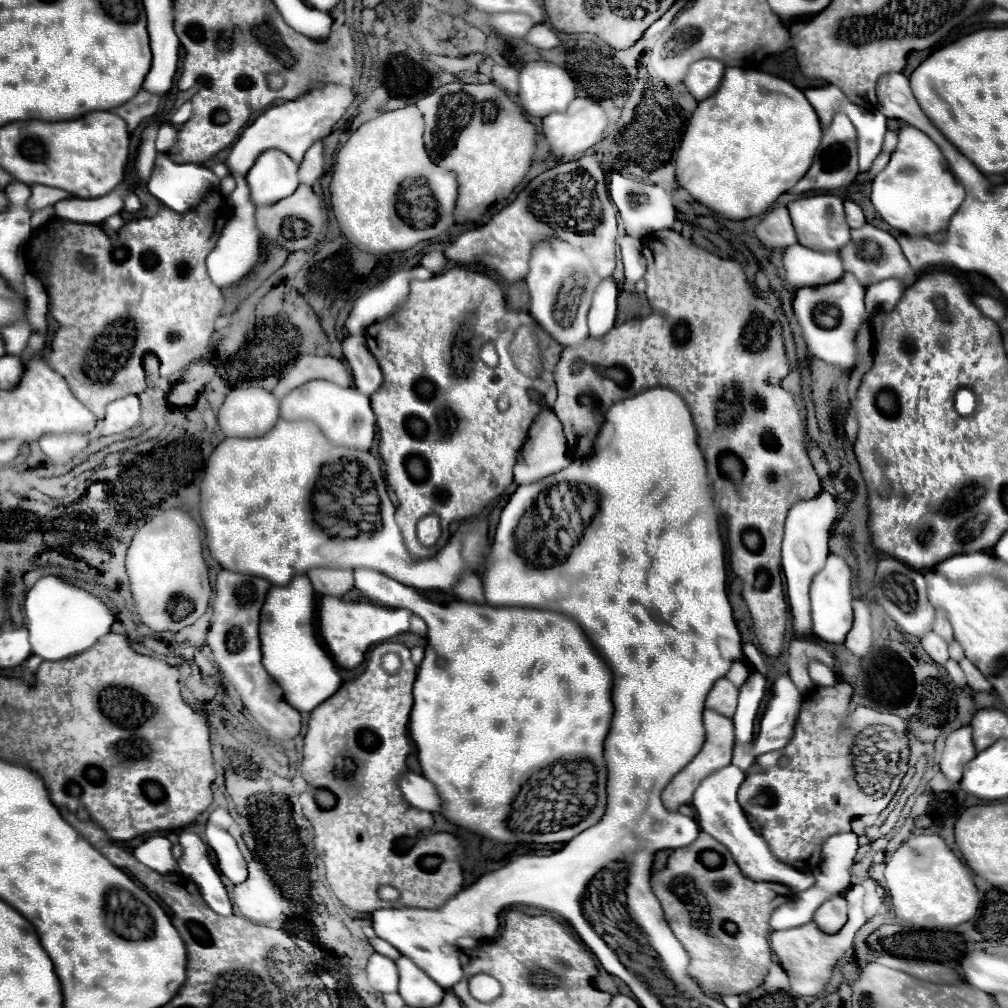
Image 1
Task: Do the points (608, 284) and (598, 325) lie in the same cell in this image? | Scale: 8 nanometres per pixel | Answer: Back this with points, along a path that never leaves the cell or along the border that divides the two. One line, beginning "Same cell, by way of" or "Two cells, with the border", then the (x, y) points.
Same cell, by way of (603, 305)

